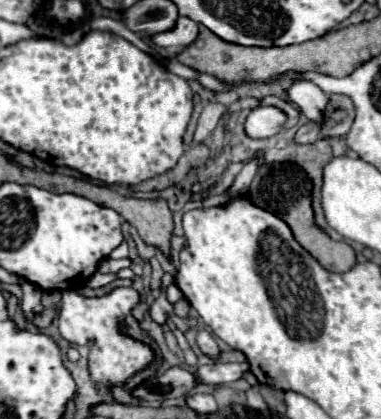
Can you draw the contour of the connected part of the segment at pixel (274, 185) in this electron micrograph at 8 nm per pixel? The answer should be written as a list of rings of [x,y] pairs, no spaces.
[[[274,163],[274,165],[262,165],[250,183],[250,189],[246,191],[246,199],[252,201],[252,205],[262,207],[276,217],[280,217],[284,223],[290,225],[294,239],[326,269],[332,273],[344,273],[346,269],[352,269],[356,265],[356,255],[350,245],[344,241],[332,241],[324,231],[320,231],[314,223],[312,213],[312,183],[308,181],[306,173],[294,165],[294,163]]]

